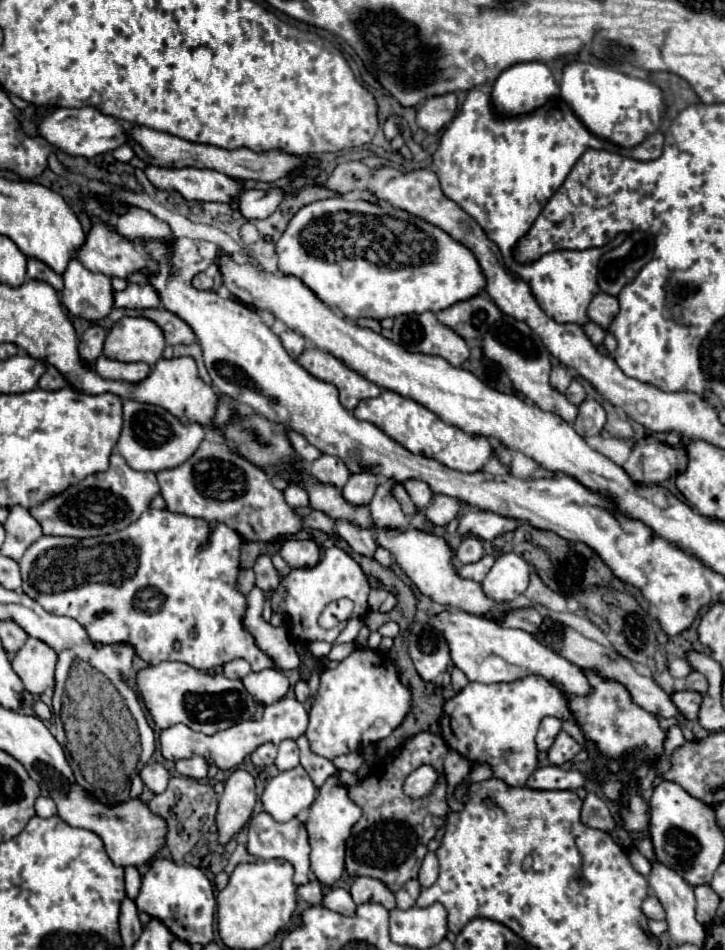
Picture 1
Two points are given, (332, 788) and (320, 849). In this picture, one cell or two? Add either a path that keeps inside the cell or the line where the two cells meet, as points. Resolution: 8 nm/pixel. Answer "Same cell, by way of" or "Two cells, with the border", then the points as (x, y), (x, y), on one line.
Same cell, by way of (326, 847)

